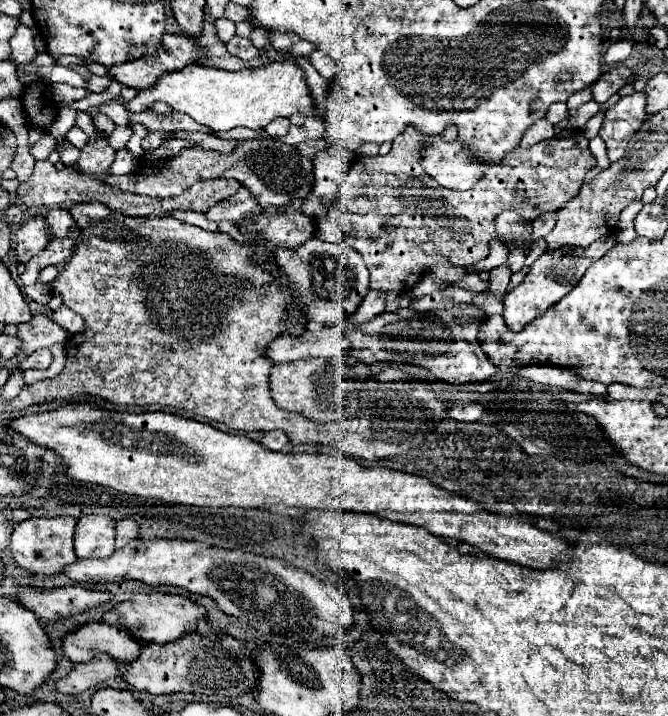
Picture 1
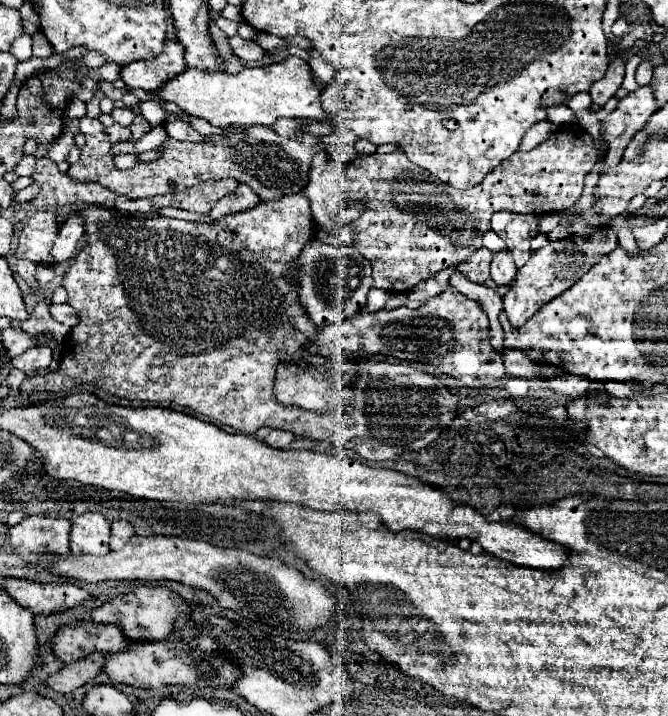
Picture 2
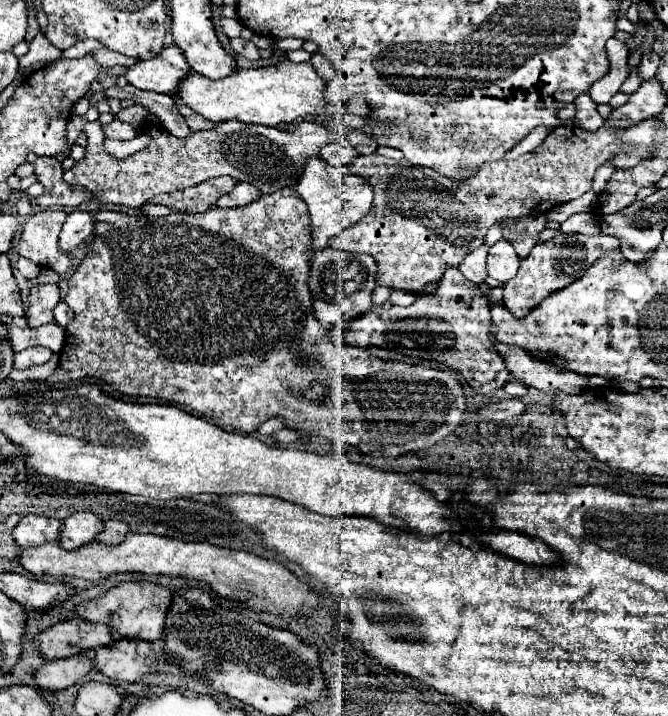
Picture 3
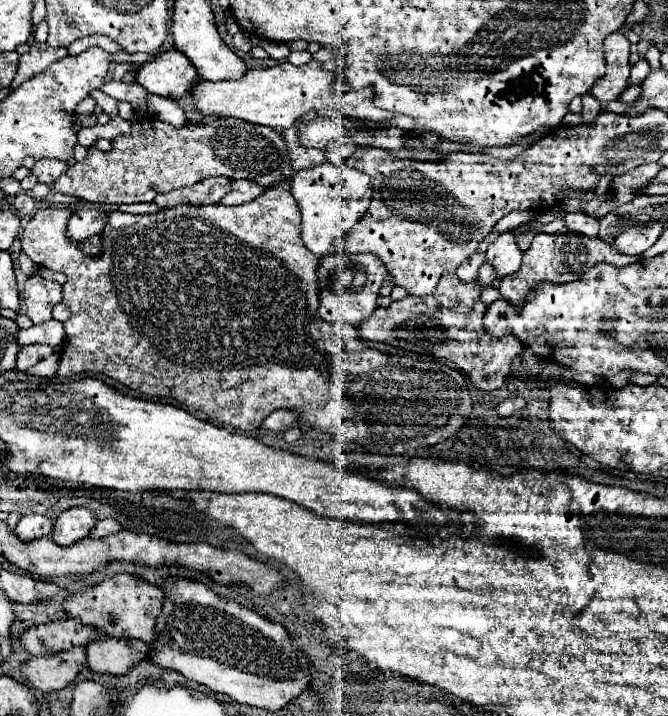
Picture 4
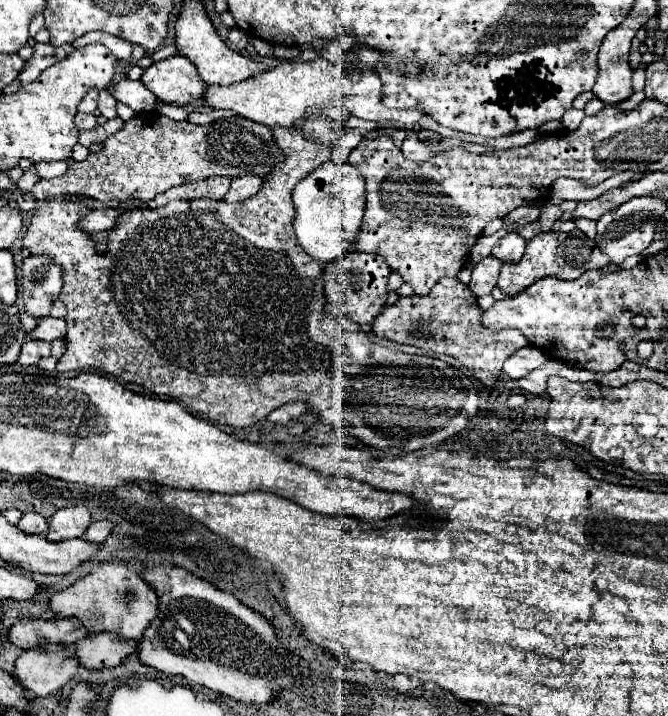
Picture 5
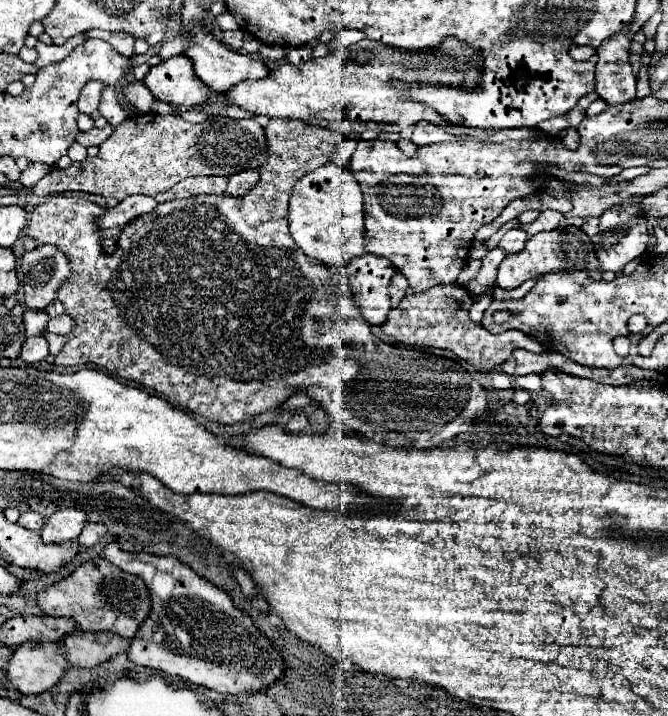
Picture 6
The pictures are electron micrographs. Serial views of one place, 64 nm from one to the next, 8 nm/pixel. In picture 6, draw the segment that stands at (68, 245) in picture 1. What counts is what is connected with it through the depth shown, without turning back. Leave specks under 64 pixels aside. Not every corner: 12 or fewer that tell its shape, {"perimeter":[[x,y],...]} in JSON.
{"perimeter":[[128,196],[96,218],[98,228],[124,226],[152,212],[150,196]]}

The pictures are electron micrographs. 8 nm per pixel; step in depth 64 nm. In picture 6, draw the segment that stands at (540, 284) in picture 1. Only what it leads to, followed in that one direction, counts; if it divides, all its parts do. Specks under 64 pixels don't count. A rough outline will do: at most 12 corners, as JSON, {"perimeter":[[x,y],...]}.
{"perimeter":[[580,228],[530,236],[506,256],[498,286],[518,288],[548,272],[596,270]]}

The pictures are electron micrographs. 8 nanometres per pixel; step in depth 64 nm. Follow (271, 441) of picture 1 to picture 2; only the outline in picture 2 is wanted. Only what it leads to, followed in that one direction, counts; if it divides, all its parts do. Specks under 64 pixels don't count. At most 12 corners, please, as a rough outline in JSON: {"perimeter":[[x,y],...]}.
{"perimeter":[[272,430],[264,442],[284,450],[294,440],[292,432]]}

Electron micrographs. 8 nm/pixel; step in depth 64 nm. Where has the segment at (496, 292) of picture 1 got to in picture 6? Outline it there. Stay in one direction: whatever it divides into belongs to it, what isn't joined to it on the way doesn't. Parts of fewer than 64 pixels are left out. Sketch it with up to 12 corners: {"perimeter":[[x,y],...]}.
{"perimeter":[[512,228],[502,236],[498,248],[506,254],[524,250],[528,234]]}

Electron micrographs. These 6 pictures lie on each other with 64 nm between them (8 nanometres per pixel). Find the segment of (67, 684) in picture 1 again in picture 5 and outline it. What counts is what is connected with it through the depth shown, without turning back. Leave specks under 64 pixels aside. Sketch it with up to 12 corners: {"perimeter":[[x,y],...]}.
{"perimeter":[[76,648],[24,650],[16,678],[32,696],[66,686]]}

